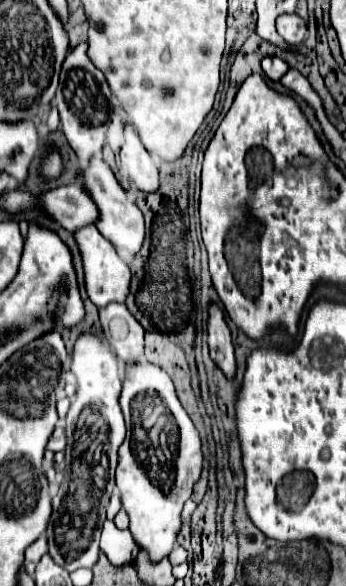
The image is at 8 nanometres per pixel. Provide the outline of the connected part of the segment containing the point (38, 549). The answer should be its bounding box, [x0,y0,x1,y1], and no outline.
[25,535,47,563]

